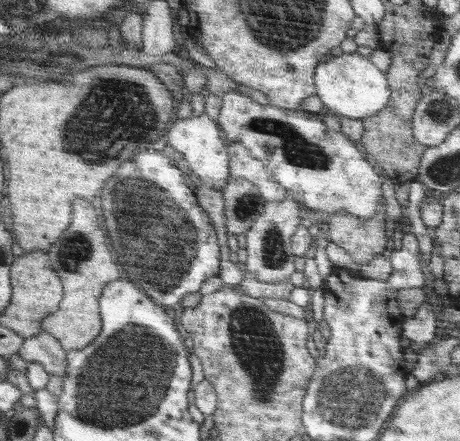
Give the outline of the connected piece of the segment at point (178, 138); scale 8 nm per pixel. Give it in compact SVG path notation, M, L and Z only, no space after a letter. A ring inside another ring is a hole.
M203 113L201 116L191 116L185 119L176 119L169 127L167 136L169 143L174 150L182 154L183 160L195 176L199 177L201 183L211 185L213 189L223 190L229 184L230 155L227 153L225 143L221 141L217 123L209 115Z

